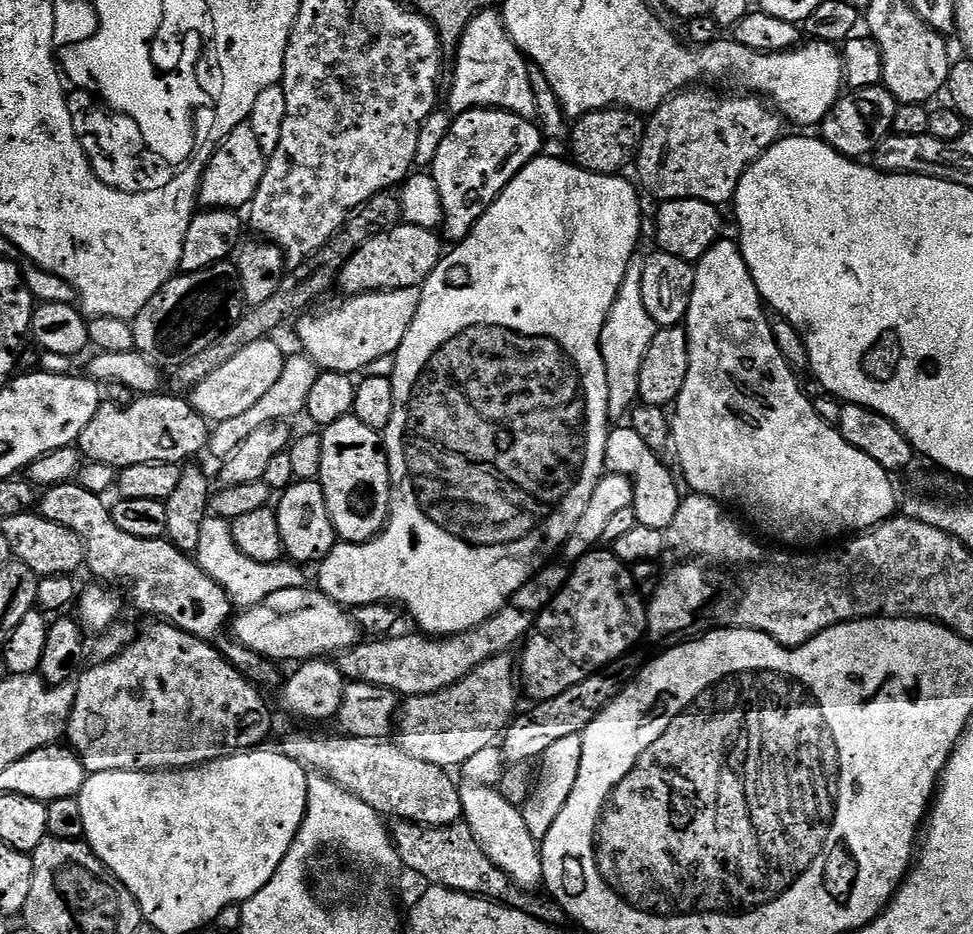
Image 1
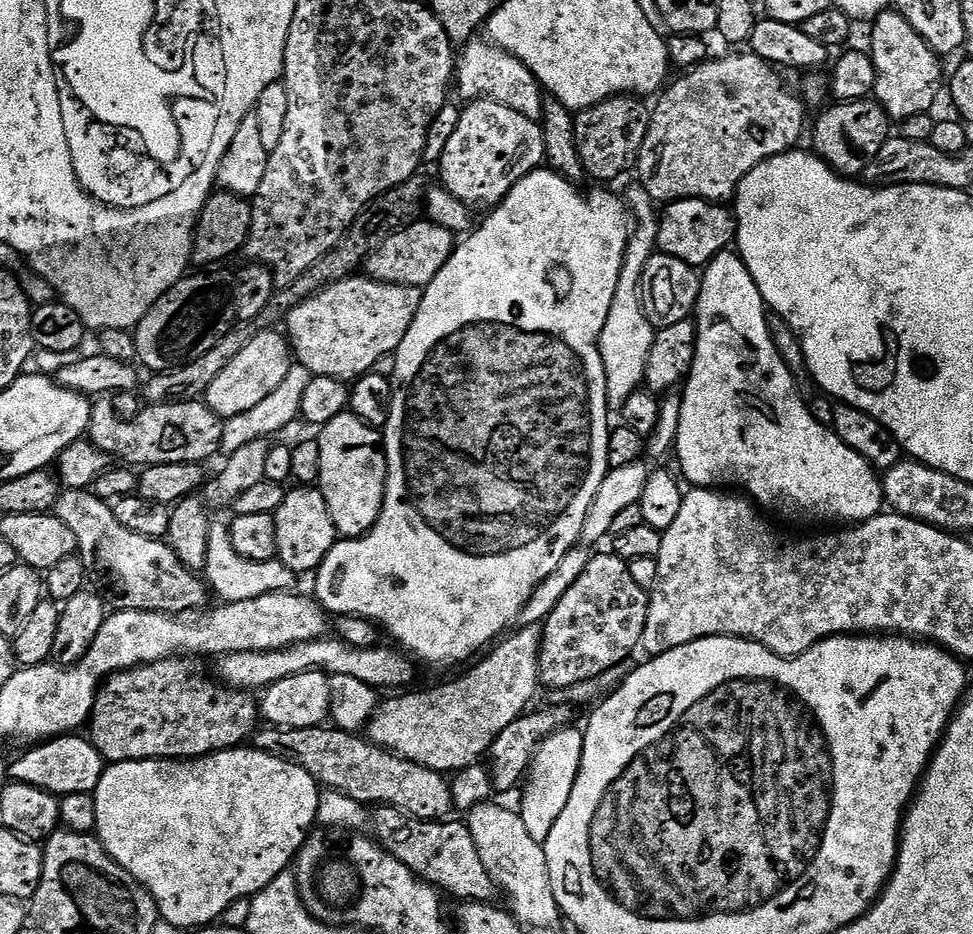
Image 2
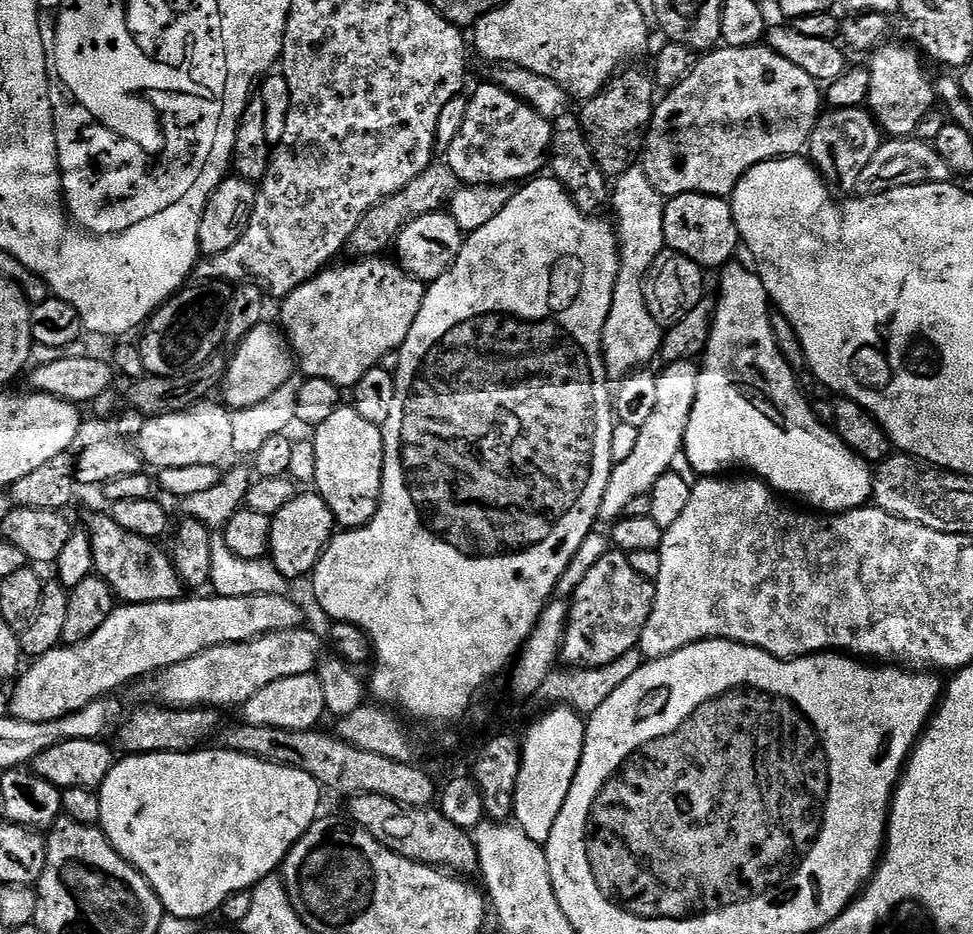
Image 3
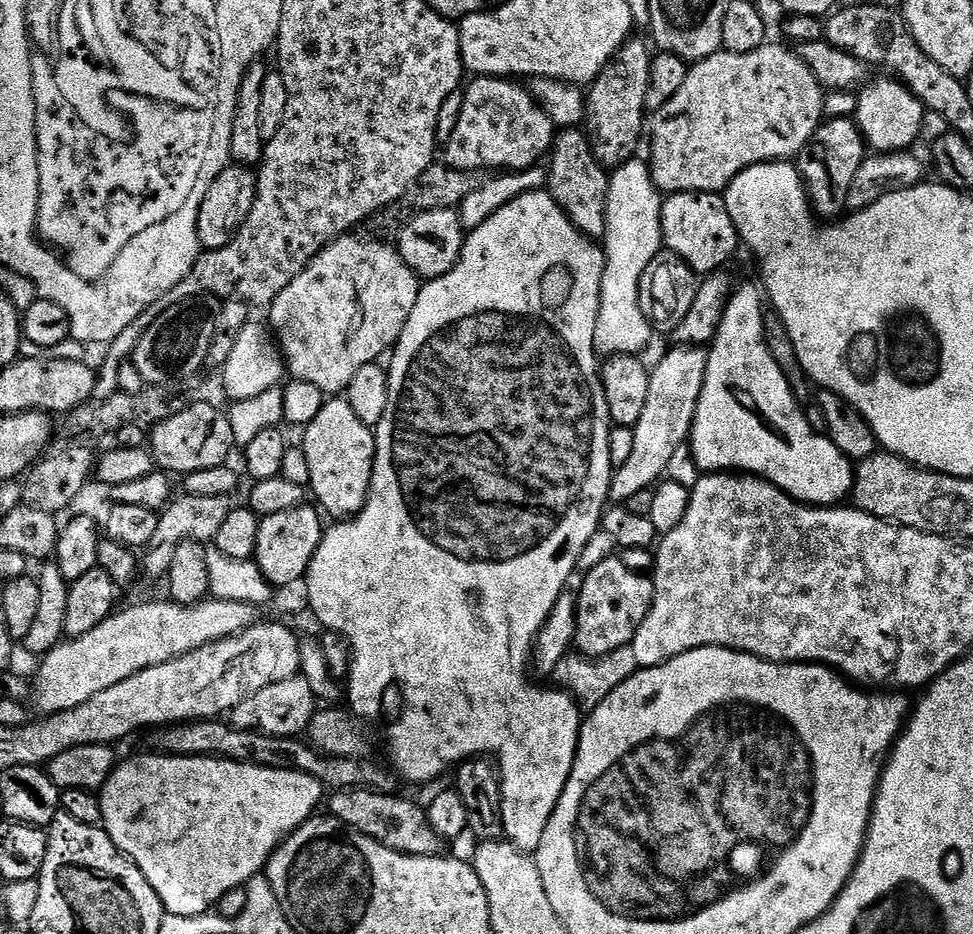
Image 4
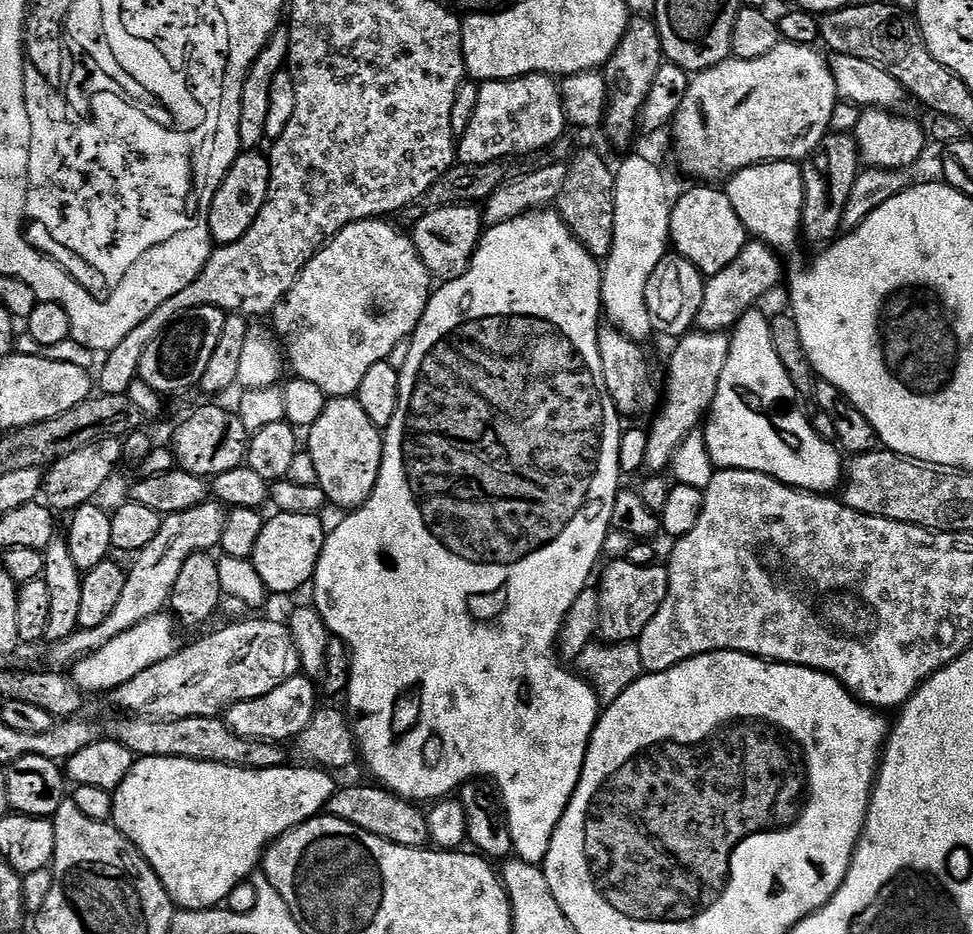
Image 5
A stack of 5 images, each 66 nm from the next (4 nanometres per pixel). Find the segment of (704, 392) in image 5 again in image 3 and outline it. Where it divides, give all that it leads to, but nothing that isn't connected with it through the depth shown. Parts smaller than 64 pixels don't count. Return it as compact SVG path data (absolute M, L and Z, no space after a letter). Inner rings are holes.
M683 360L677 364L669 364L657 375L658 395L656 408L646 426L642 426L638 434L638 442L634 446L634 454L630 458L619 461L610 474L610 482L606 486L606 494L602 494L600 520L611 526L629 511L635 500L640 500L651 493L652 487L673 467L677 459L681 459L686 438L686 426L690 426L690 414L694 410L694 398L698 398L699 367L691 360Z

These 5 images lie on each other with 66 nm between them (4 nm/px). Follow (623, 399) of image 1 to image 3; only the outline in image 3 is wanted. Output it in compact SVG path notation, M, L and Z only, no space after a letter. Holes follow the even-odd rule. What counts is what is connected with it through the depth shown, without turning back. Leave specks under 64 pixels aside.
M637 166L615 177L610 192L610 208L616 211L614 227L620 242L620 269L612 295L610 314L604 327L604 367L609 377L619 382L625 376L643 369L653 359L659 357L664 341L665 329L650 314L644 297L644 279L648 277L650 266L665 251L664 205L665 197L650 186L643 167Z

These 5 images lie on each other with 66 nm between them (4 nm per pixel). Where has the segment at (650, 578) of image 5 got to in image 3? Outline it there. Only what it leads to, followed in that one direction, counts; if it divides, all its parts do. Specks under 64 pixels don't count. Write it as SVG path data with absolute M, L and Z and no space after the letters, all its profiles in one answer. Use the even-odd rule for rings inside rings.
M609 550L591 567L582 584L570 597L568 620L564 627L564 640L560 656L569 669L605 667L622 654L635 649L642 638L642 630L652 613L656 585L630 566L627 555L619 550Z

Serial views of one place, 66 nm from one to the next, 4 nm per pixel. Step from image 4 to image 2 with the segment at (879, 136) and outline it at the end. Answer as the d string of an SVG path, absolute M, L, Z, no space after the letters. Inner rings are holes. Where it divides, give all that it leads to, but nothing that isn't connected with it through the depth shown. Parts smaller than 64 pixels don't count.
M884 11L871 21L870 28L870 55L876 71L874 96L886 110L889 121L903 122L914 114L931 113L936 104L936 95L940 92L940 79L944 76L944 68L940 65L941 57L920 37L918 30L906 22L901 12Z

